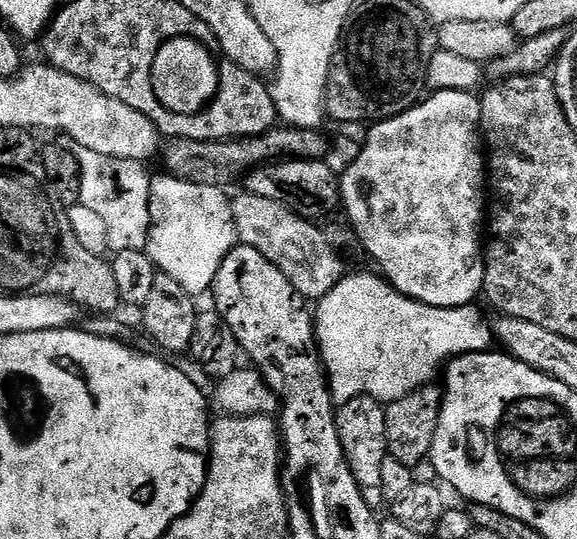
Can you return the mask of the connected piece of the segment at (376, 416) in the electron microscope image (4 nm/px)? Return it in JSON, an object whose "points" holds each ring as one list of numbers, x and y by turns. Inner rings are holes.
{"points":[[359,396,335,409,336,429,340,435,340,445,344,448,344,457,348,459,362,498,373,510,379,509,379,504,385,503,382,494,382,462,389,459,389,455,384,410,385,405,381,401,369,396]]}

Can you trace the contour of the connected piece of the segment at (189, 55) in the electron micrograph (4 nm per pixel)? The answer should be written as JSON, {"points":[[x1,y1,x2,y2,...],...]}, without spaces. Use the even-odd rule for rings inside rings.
{"points":[[191,35,165,39,152,63,152,89,158,102,162,102,166,110,187,116,199,112,211,101,220,88,221,74,221,69,216,68,211,54,192,39]]}

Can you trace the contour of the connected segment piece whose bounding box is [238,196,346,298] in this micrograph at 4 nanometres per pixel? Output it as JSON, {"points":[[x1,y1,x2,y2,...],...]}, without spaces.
{"points":[[248,196,248,217,244,226,239,229,238,236,245,244,249,244,258,254,262,254,296,287,297,292,305,298,319,298,345,275,346,268,340,256,328,245,328,240,312,224,307,224,305,217,292,212,286,206,274,202,270,198]]}

